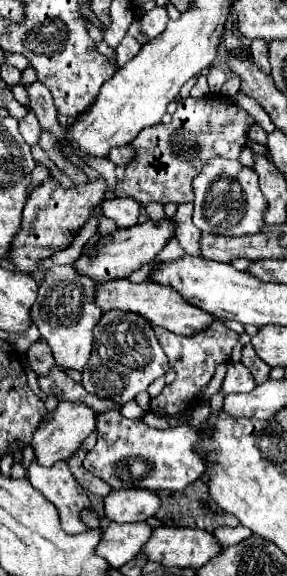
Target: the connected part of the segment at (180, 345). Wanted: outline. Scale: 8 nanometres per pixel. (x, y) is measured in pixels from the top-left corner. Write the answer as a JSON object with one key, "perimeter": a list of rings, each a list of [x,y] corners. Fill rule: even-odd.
{"perimeter":[[[216,321],[206,331],[198,333],[194,337],[176,335],[176,333],[170,333],[170,331],[160,329],[160,327],[156,327],[154,331],[156,331],[156,337],[158,337],[158,341],[160,341],[160,345],[162,345],[172,369],[176,371],[176,379],[174,379],[174,383],[166,385],[164,391],[158,397],[150,399],[148,409],[142,409],[134,401],[124,405],[122,415],[128,417],[128,419],[142,419],[144,413],[158,413],[158,415],[168,415],[168,417],[184,415],[190,409],[190,403],[198,397],[198,393],[210,383],[210,379],[212,379],[212,375],[216,371],[216,365],[228,361],[230,355],[232,355],[234,345],[238,343],[238,333],[230,331],[222,321]]]}

